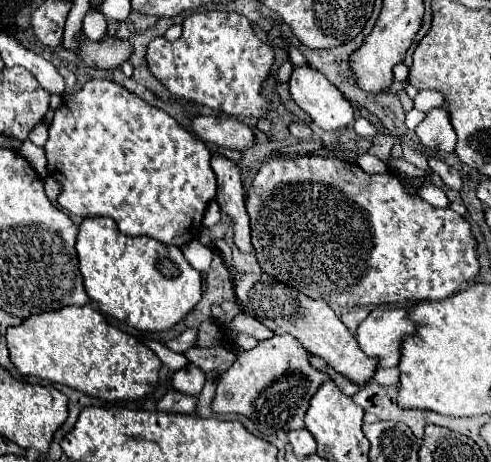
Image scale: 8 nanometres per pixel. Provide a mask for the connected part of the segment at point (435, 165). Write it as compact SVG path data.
M429 158L429 166L433 172L437 172L441 176L441 180L445 182L447 188L451 188L453 192L459 192L461 186L463 186L463 180L461 180L461 174L459 170L455 170L453 166L447 166L445 162L437 160L437 158Z

